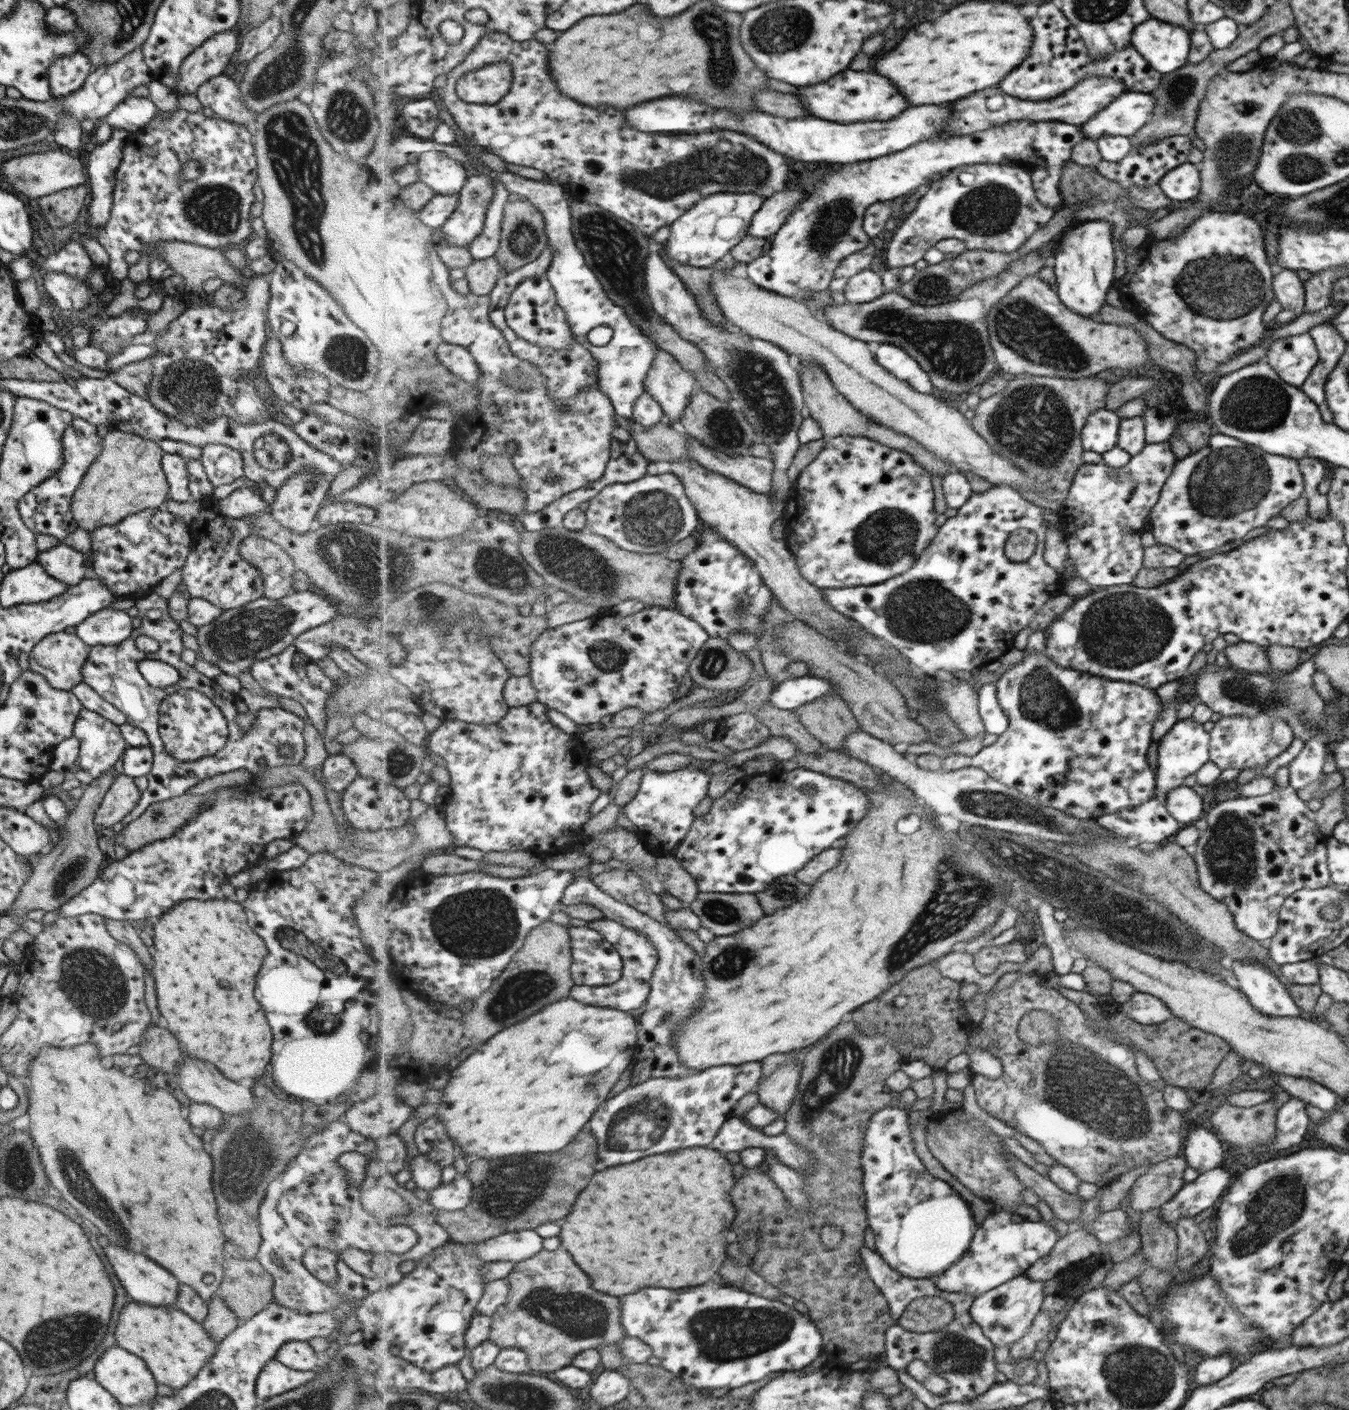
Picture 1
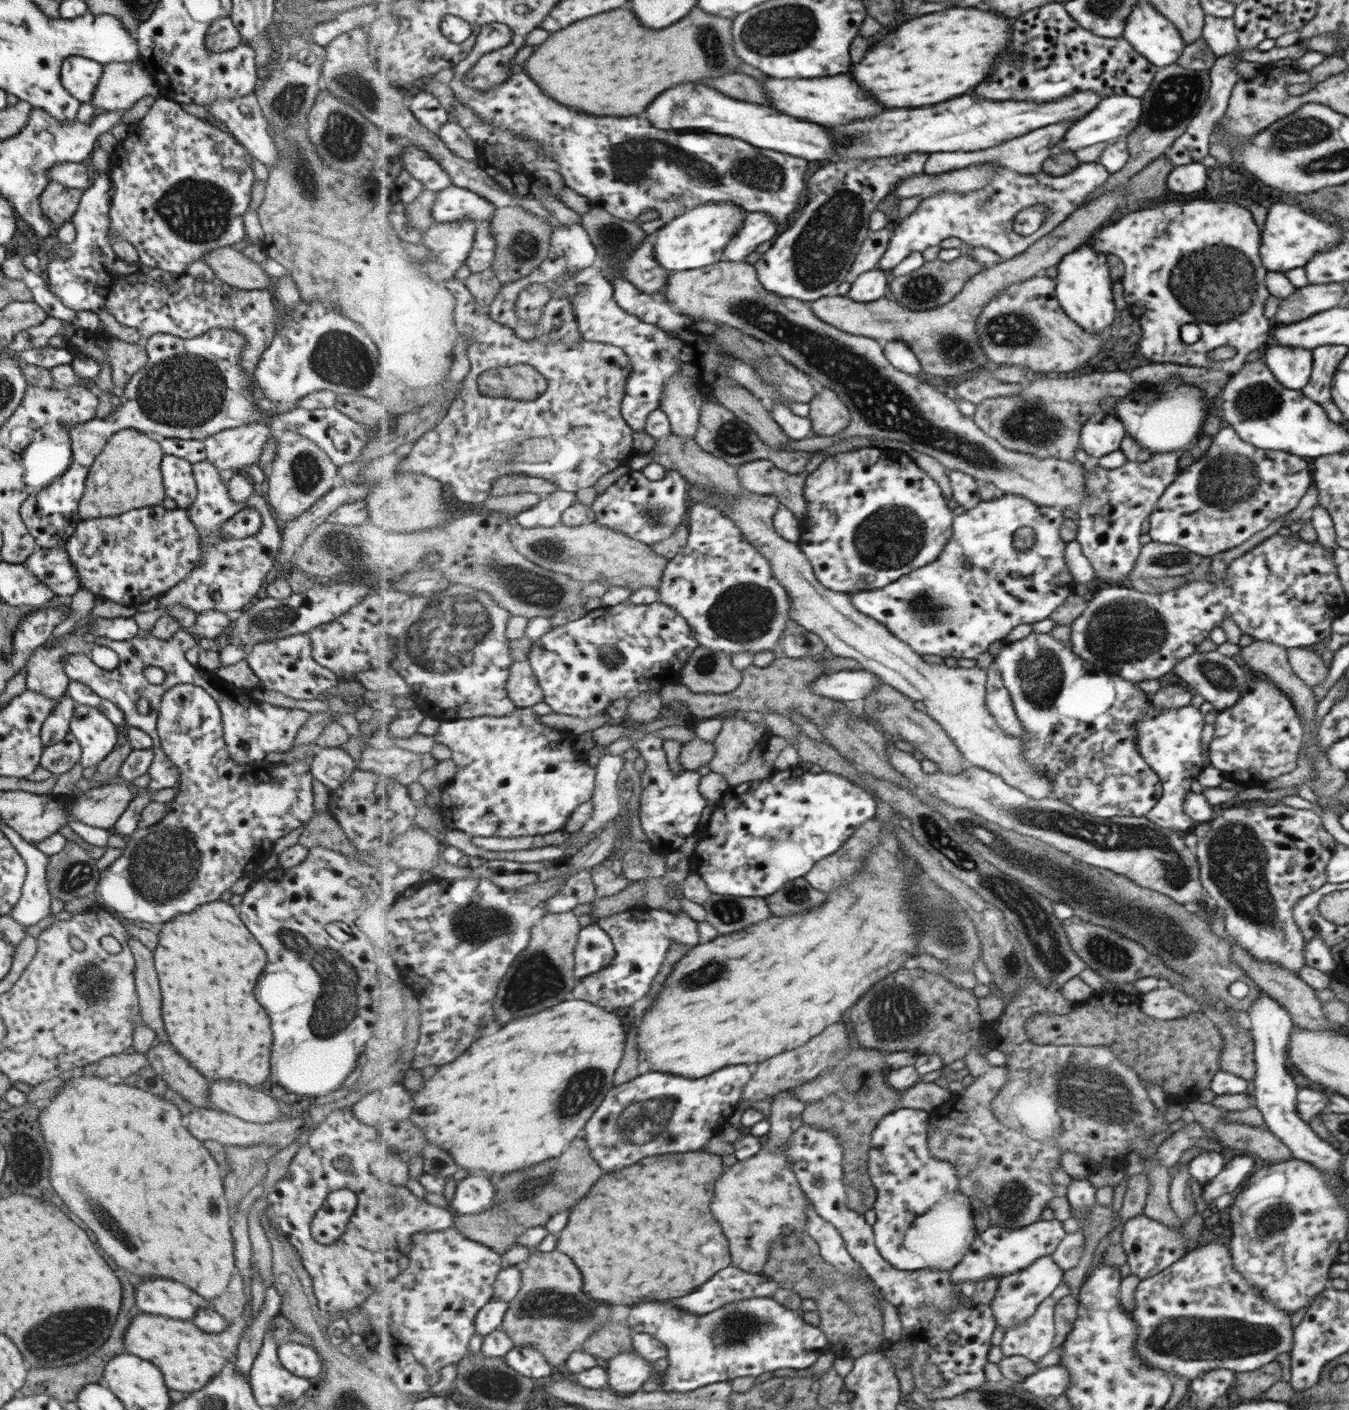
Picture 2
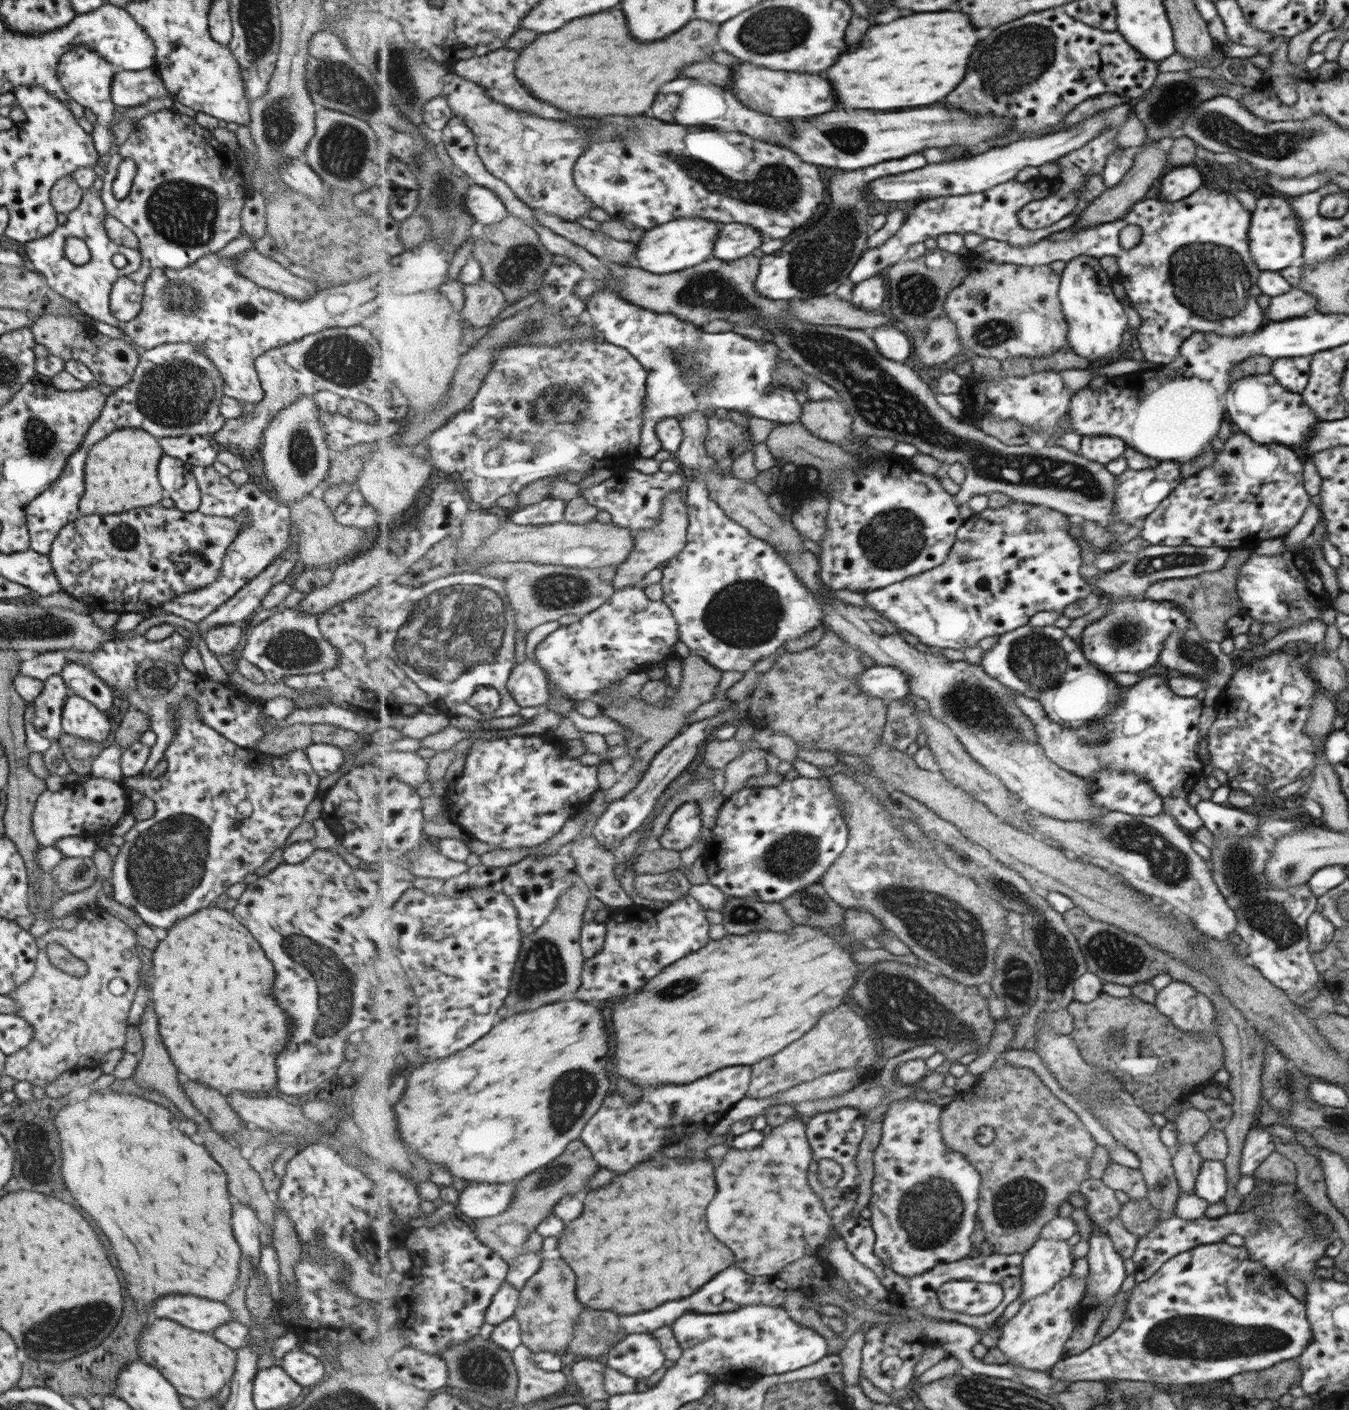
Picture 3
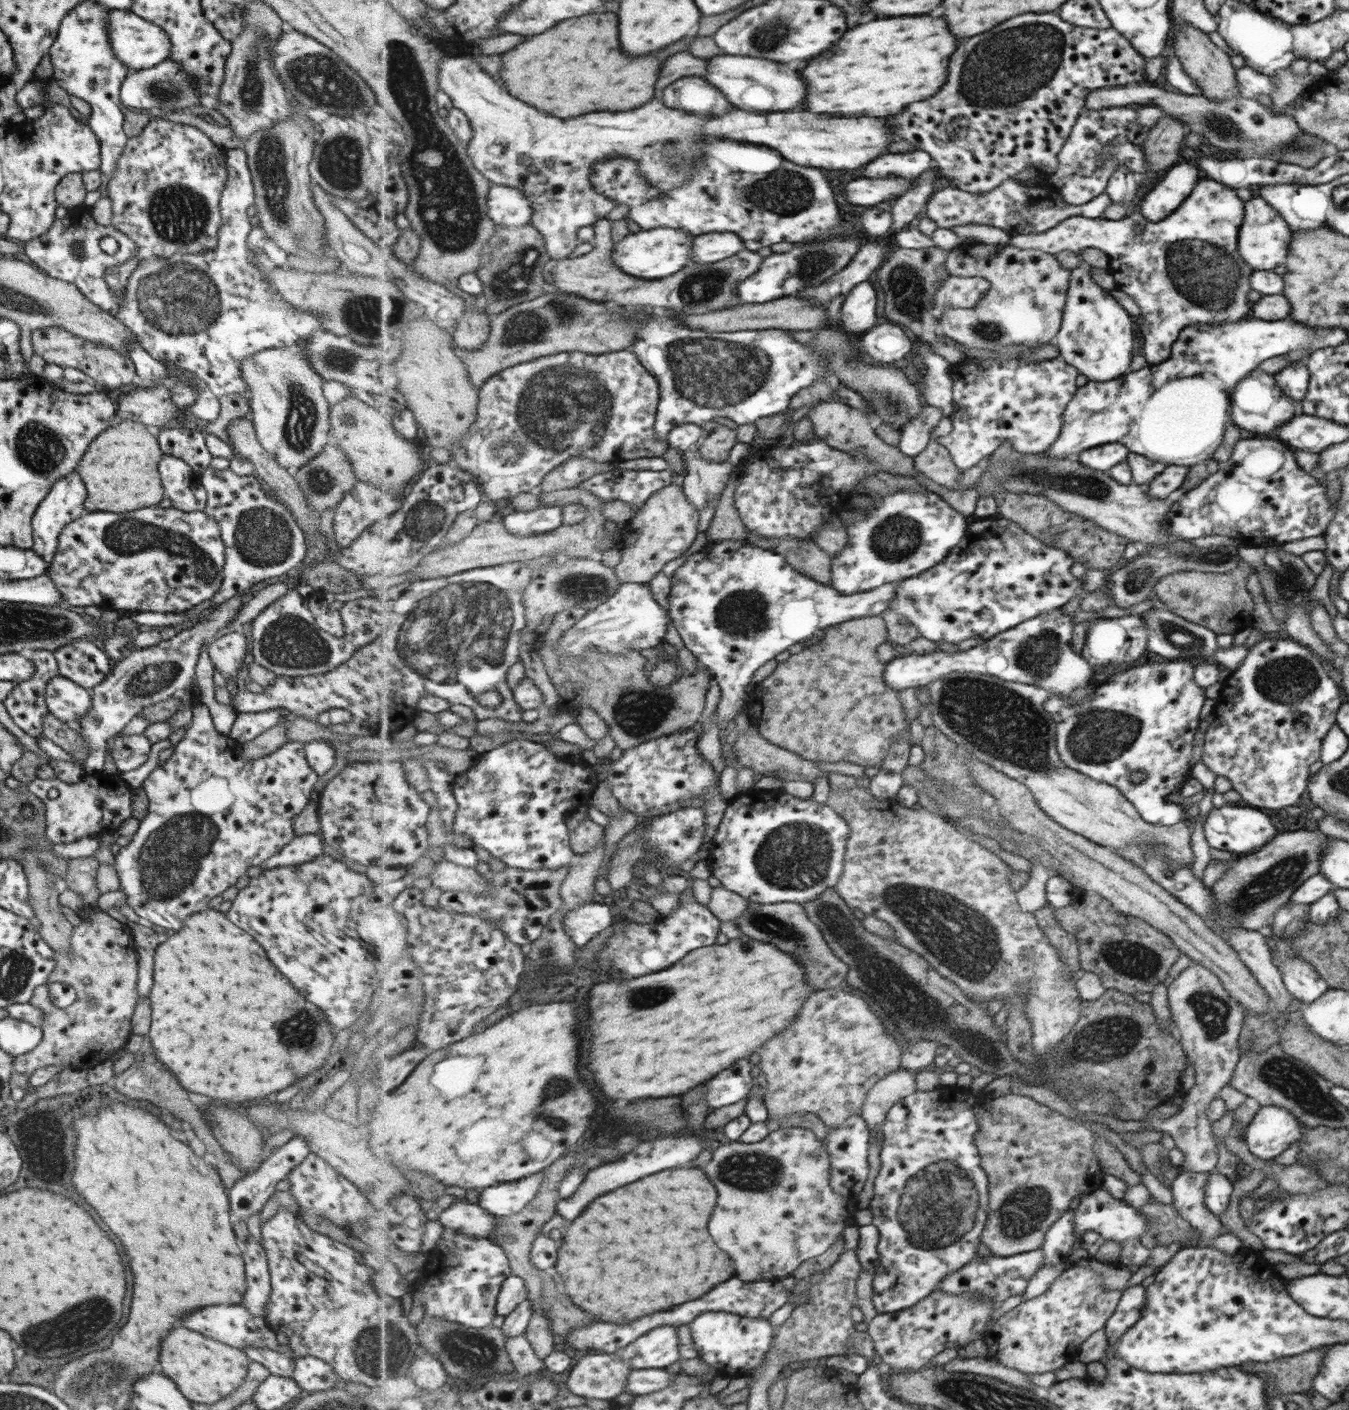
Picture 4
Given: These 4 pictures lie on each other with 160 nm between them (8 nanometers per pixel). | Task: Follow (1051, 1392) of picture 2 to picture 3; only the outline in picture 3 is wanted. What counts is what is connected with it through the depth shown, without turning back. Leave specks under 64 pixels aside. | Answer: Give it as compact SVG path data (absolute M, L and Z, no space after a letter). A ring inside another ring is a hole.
M1224 1241L1203 1244L1191 1248L1183 1253L1170 1257L1148 1280L1136 1283L1129 1294L1127 1294L1127 1304L1124 1316L1119 1327L1103 1340L1095 1342L1089 1348L1079 1354L1067 1355L1059 1359L1053 1369L1048 1370L1048 1375L1055 1381L1075 1382L1081 1381L1107 1381L1117 1380L1141 1380L1156 1384L1173 1385L1197 1385L1205 1382L1226 1380L1235 1374L1263 1370L1270 1368L1282 1360L1295 1359L1307 1345L1311 1344L1311 1326L1306 1318L1306 1306L1290 1296L1286 1290L1280 1286L1275 1288L1271 1276L1261 1267L1261 1265L1250 1260L1250 1254L1244 1246L1231 1246Z

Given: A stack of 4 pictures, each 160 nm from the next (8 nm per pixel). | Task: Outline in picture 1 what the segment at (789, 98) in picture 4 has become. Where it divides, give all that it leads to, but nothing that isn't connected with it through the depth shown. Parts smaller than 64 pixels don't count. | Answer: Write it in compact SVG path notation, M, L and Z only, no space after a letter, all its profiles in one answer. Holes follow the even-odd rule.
M853 72L839 74L831 78L831 82L823 82L819 86L799 86L799 98L809 108L815 118L827 118L831 122L869 122L869 120L891 120L909 108L907 98L899 92L899 88L885 76L875 72Z

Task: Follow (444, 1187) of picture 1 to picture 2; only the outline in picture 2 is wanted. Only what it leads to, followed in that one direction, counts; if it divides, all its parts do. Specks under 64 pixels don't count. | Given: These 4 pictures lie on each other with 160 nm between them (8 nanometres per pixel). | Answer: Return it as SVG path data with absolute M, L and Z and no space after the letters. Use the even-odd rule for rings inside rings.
M465 1177L458 1181L458 1187L451 1200L450 1208L464 1215L478 1215L490 1209L495 1202L495 1187L489 1178Z

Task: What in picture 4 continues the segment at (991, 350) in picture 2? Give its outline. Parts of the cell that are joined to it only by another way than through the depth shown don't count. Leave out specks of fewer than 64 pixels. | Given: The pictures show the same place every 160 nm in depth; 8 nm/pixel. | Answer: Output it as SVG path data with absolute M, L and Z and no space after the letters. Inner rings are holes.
M965 242L950 251L946 259L946 267L953 276L986 278L991 283L991 288L975 308L947 308L945 310L941 318L941 327L945 333L943 337L952 339L956 344L965 344L969 348L985 348L985 350L997 350L1001 346L1005 348L1011 344L1039 347L1053 342L1057 337L1069 292L1070 271L1060 267L1054 255L1049 255L1042 250L1023 251L1009 244L985 245Z

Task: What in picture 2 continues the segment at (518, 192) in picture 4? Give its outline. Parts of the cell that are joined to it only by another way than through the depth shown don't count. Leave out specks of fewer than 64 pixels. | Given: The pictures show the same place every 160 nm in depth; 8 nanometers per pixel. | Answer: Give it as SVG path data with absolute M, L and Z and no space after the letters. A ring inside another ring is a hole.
M451 185L436 193L432 218L434 224L473 219L477 224L493 218L497 206L480 194Z

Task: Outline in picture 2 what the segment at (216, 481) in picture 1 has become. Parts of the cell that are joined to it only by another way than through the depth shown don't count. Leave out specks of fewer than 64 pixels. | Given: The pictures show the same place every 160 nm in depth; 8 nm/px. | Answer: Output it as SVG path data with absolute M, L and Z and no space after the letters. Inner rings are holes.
M264 422L242 424L209 436L203 441L206 461L218 470L243 471L258 461L271 429Z

